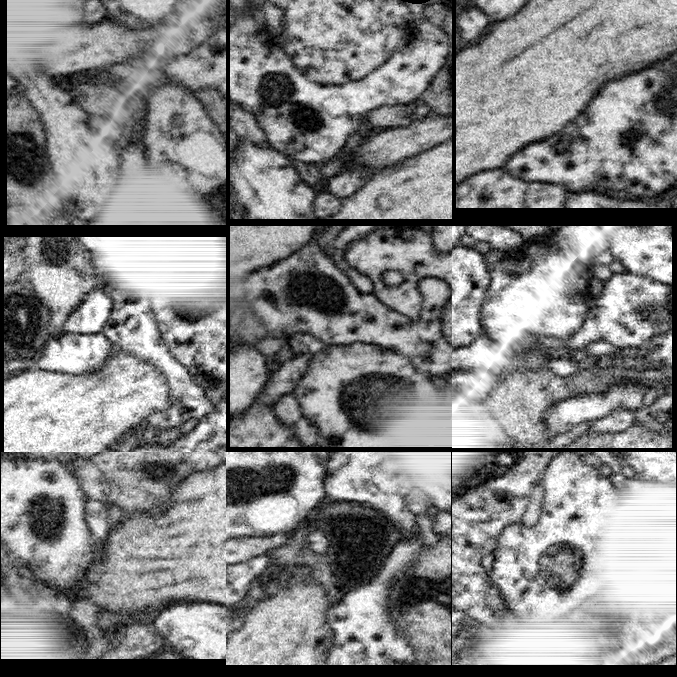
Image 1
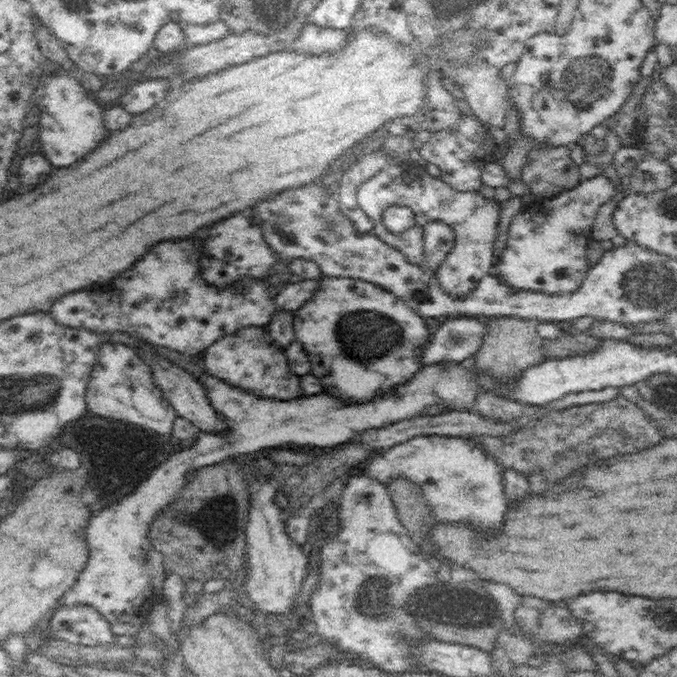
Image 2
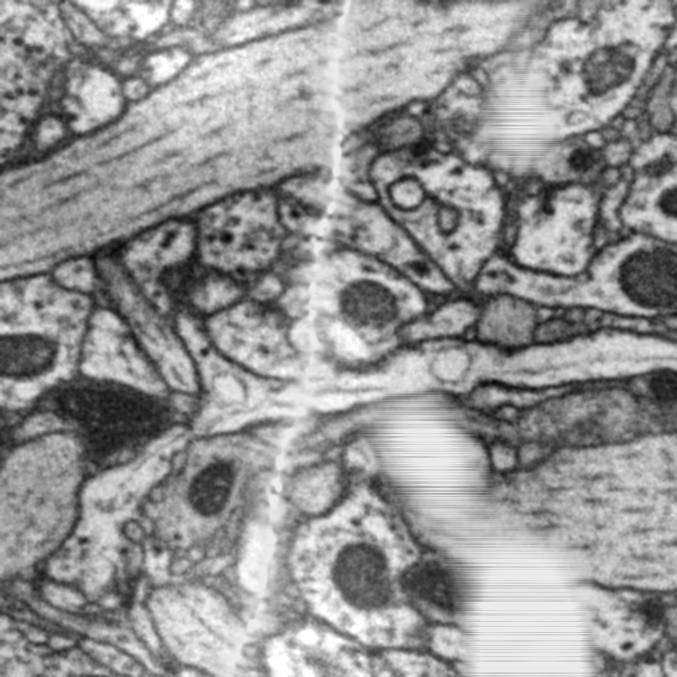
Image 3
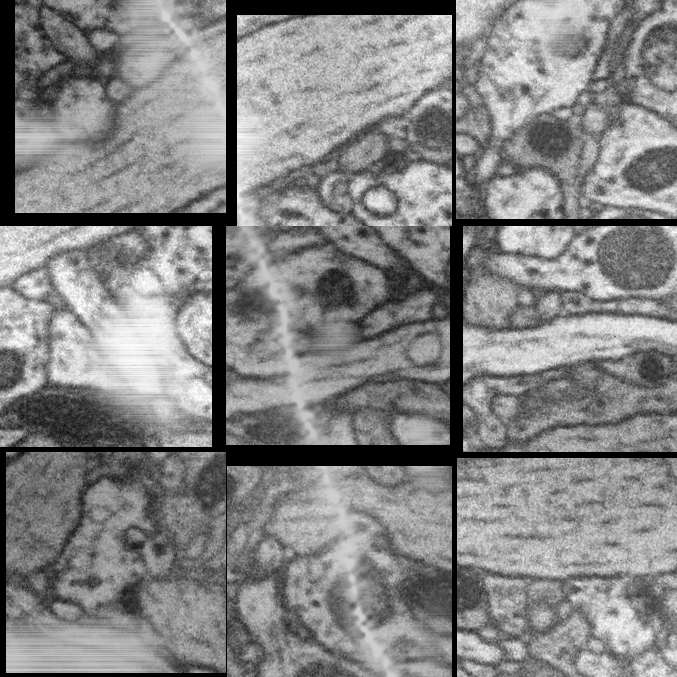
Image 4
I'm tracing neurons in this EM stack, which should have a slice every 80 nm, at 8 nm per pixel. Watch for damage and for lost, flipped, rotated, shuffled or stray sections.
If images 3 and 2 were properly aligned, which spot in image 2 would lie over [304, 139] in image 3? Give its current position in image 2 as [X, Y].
[290, 156]

